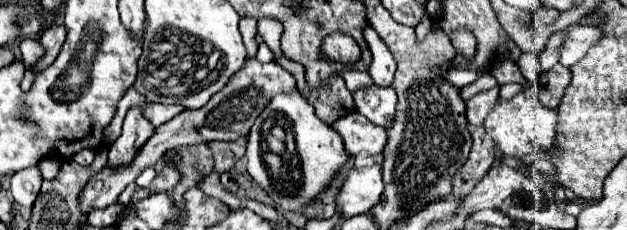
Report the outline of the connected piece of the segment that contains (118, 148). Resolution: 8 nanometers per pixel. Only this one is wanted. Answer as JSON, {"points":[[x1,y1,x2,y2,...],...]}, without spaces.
{"points":[[141,107,129,109,123,121,121,137,109,147,109,161,107,167,125,167,133,161,141,145,153,135,153,125,143,117]]}

